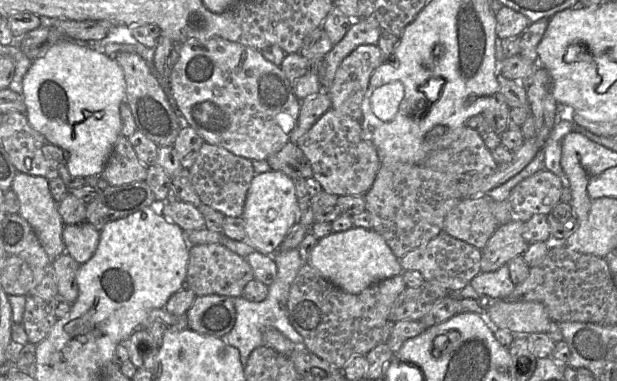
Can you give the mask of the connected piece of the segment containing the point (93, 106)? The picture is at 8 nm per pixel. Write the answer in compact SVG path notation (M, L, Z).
M63 40L53 45L41 57L32 61L32 65L23 78L23 91L22 96L25 103L25 115L30 125L43 134L47 141L53 145L62 148L65 152L65 164L70 175L74 177L89 177L100 176L108 158L113 150L113 147L121 134L121 117L120 106L125 101L126 97L126 84L123 70L113 57L104 54L100 48L93 48L86 45L79 45L86 43L78 40Z

